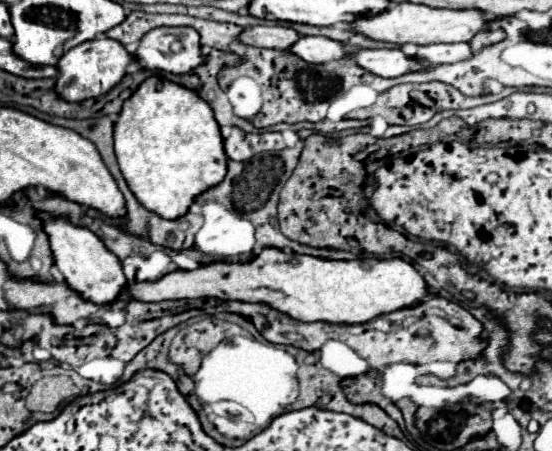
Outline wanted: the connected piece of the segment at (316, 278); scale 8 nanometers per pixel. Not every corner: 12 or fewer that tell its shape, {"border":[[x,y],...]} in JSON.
{"border":[[263,248],[129,282],[117,302],[265,302],[301,322],[361,324],[419,306],[403,258]]}

